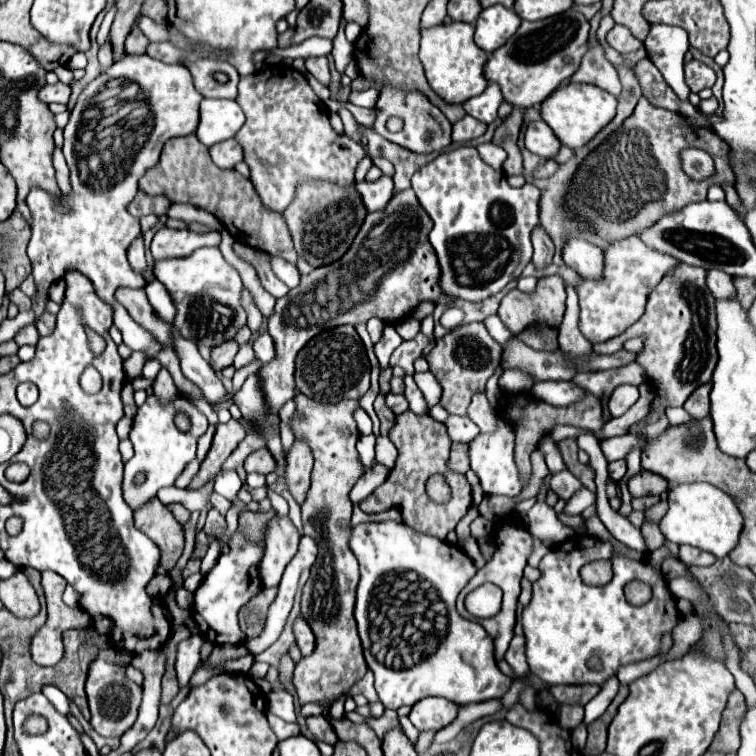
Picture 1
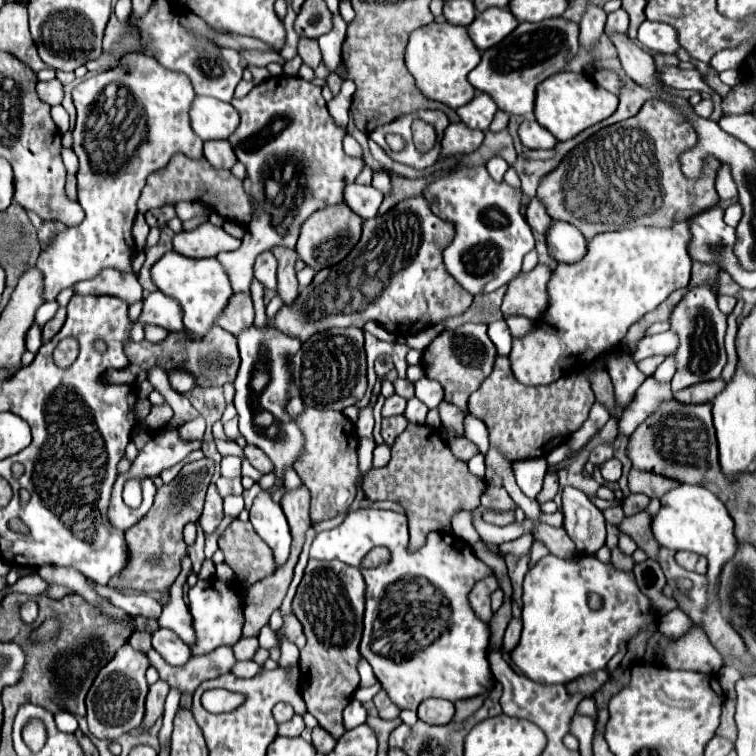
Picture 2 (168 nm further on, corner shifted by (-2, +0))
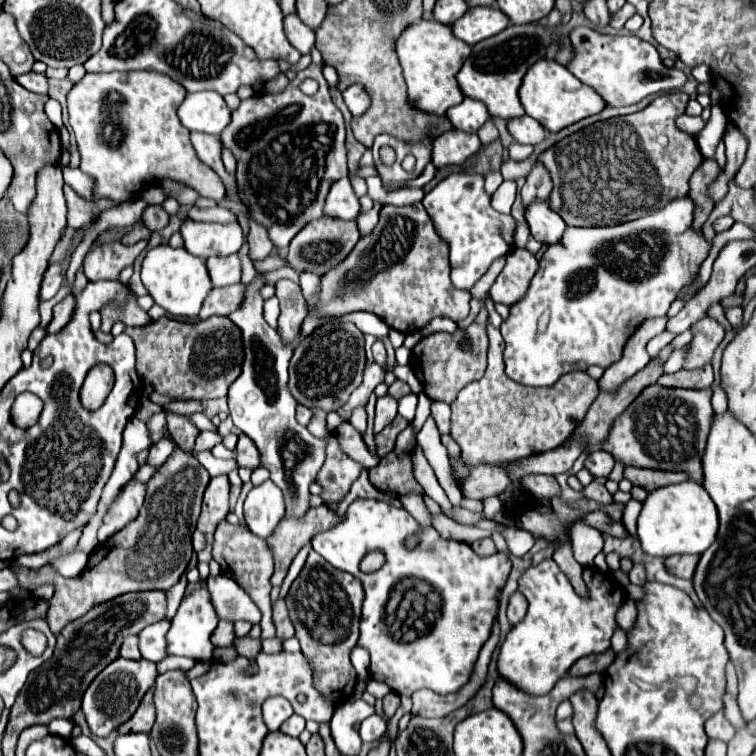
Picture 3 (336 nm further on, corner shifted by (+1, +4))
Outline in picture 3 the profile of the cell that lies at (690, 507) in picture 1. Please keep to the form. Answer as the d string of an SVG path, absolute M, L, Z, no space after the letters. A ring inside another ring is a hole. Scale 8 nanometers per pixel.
M686 480L670 484L648 494L638 518L638 538L650 556L672 554L702 554L710 548L718 534L718 510L704 486Z

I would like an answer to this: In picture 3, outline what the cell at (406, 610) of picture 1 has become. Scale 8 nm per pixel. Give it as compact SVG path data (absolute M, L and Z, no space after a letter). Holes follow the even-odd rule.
M354 500L342 522L312 538L312 548L334 568L354 574L364 584L366 598L358 646L370 652L370 674L374 680L386 682L400 696L412 696L420 688L430 688L436 694L452 694L468 684L480 648L488 640L490 626L496 618L496 594L500 586L506 584L510 572L510 560L502 552L480 558L466 542L444 540L432 526L420 528L404 508L378 500ZM414 532L420 534L420 544L408 552L404 548L404 538ZM374 548L386 554L386 564L372 574L364 574L358 564L364 554Z

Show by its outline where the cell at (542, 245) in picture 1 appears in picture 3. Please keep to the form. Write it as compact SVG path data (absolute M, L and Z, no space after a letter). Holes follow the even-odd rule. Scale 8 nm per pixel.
M536 164L532 168L532 172L526 176L526 184L524 184L522 192L520 192L522 206L528 208L534 200L546 200L550 190L552 190L552 184L550 184L548 172L540 164Z

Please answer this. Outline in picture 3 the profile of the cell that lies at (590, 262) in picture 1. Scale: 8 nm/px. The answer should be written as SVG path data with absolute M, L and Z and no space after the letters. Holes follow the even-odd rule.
M536 200L534 204L528 206L526 220L530 226L532 238L536 238L538 242L542 242L546 246L558 244L566 230L564 220L554 210L550 210L548 202L544 202L544 200Z

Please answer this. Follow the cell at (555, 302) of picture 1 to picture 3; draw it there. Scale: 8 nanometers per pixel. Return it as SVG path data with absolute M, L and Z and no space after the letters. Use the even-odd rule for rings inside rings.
M514 250L506 256L506 266L490 288L494 302L512 306L520 302L530 286L530 280L538 272L538 260L528 250Z

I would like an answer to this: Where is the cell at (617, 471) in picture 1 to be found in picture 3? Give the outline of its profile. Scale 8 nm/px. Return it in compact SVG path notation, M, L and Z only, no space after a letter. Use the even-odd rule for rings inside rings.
M606 450L592 452L592 454L586 458L584 466L592 472L594 478L608 478L608 474L610 474L612 468L614 468L614 456L608 454Z

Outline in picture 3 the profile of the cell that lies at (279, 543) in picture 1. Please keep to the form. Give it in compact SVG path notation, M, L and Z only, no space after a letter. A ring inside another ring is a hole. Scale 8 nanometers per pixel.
M266 480L254 486L244 502L244 520L250 530L262 538L270 538L284 516L284 496L282 490Z

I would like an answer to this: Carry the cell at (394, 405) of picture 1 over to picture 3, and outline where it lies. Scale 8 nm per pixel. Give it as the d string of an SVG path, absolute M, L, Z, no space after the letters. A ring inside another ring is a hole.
M390 394L378 398L376 402L376 420L374 420L374 432L380 432L384 426L388 426L396 418L396 408L398 400L392 398Z

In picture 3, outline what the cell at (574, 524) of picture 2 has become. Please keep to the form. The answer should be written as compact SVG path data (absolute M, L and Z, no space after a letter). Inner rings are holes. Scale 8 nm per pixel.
M574 520L574 524L570 524L570 540L572 540L572 548L574 548L574 558L584 568L592 566L594 556L598 552L602 552L602 546L604 546L602 532L584 524L582 520Z

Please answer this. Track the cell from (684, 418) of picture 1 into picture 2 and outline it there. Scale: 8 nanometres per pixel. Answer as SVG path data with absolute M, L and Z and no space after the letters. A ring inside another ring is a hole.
M653 376L647 378L637 394L635 394L635 400L633 404L623 412L621 420L619 420L619 434L625 434L625 436L631 436L633 430L651 414L657 410L657 406L665 400L671 400L673 393L669 384L661 384L657 382Z

